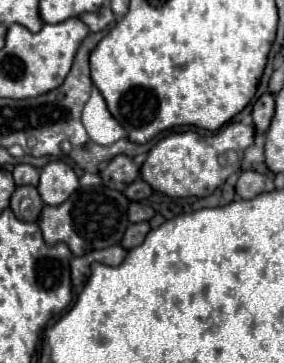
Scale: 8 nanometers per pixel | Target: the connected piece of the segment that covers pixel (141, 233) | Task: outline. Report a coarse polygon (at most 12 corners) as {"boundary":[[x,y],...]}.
{"boundary":[[134,223],[126,229],[122,247],[140,245],[150,223]]}

